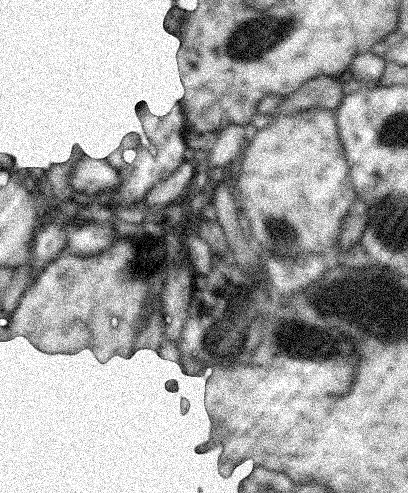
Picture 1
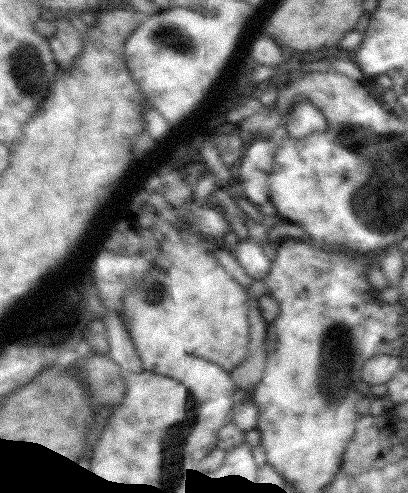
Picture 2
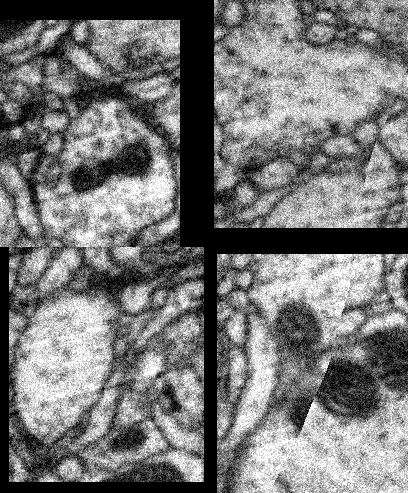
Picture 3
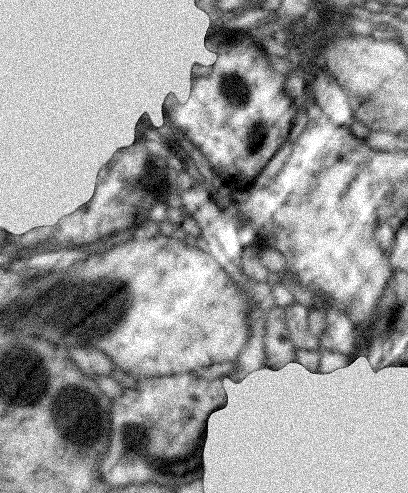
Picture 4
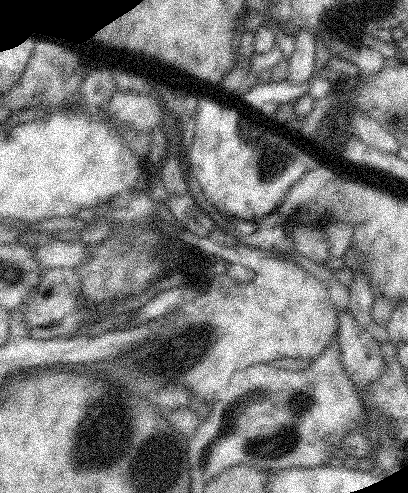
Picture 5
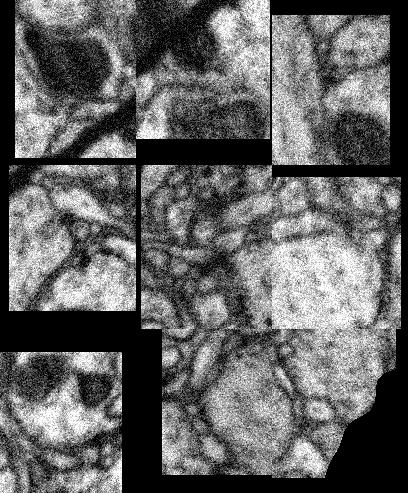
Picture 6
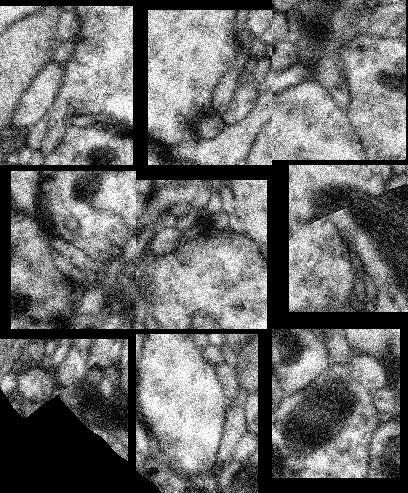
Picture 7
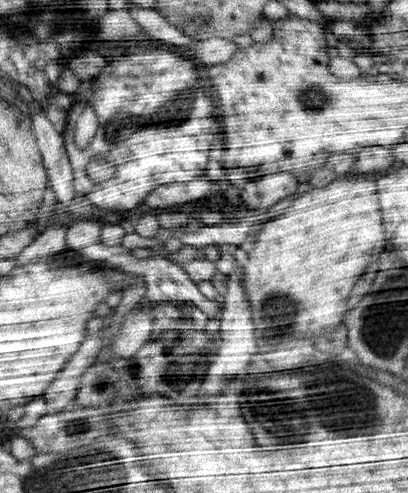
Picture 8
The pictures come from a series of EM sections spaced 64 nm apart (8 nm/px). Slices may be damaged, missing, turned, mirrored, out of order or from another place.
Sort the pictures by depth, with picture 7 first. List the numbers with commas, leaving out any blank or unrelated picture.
7, 4, 5, 3, 8, 6, 1, 2

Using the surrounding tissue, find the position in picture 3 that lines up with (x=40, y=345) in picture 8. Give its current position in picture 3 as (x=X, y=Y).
(x=81, y=368)

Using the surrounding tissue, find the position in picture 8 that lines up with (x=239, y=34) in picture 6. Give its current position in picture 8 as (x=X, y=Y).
(x=226, y=435)

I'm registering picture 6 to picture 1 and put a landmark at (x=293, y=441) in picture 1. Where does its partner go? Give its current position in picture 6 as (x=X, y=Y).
(x=286, y=58)

